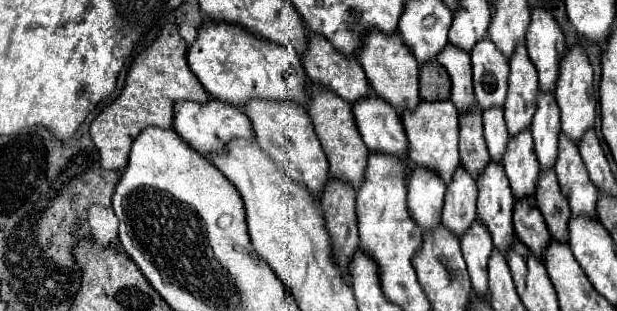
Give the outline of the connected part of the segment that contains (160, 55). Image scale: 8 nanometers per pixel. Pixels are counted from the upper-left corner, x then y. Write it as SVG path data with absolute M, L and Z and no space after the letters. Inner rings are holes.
M165 24L157 38L139 52L129 70L125 88L121 94L105 106L99 116L91 122L91 140L101 154L101 166L105 170L123 170L129 160L129 150L133 140L147 126L163 126L169 128L173 124L173 104L177 100L195 100L207 102L209 94L203 90L197 76L187 66L187 42L179 36L175 24Z

